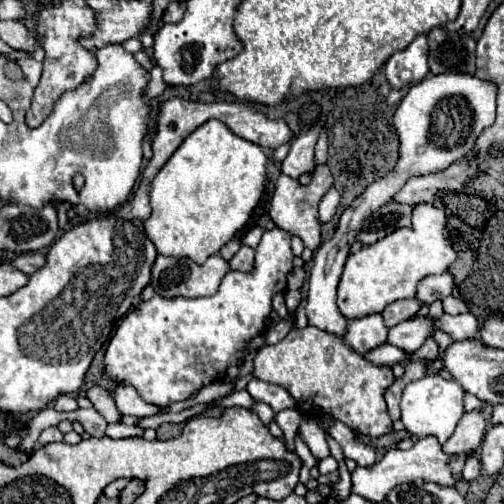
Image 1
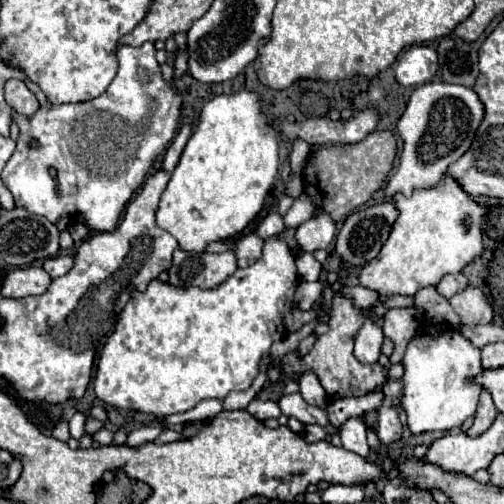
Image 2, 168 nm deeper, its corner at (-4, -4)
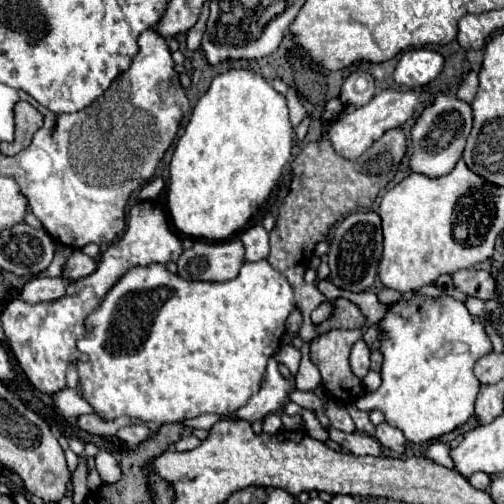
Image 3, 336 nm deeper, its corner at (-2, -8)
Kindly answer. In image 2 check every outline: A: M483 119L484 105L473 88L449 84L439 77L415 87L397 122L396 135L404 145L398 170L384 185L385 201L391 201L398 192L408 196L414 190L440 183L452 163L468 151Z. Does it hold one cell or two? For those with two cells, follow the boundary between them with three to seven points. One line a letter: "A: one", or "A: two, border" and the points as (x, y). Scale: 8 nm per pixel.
A: one

